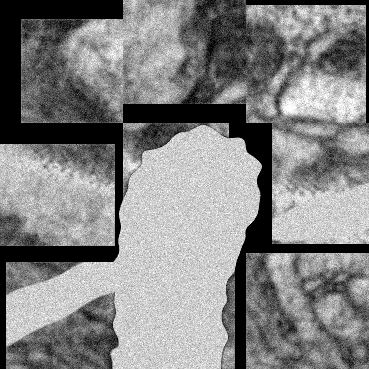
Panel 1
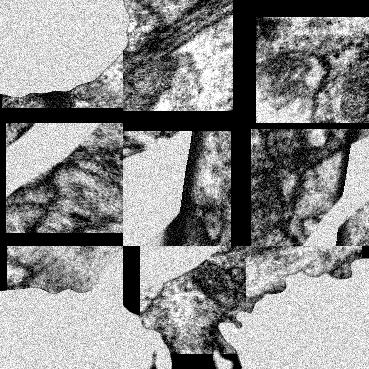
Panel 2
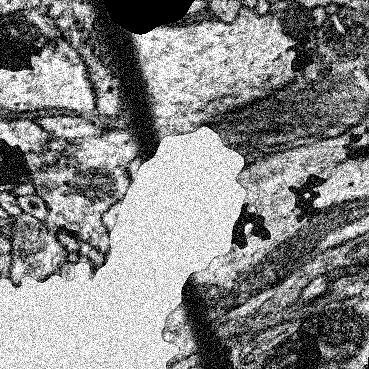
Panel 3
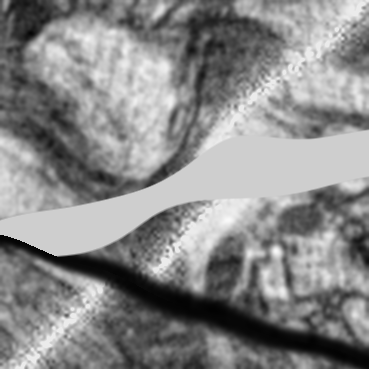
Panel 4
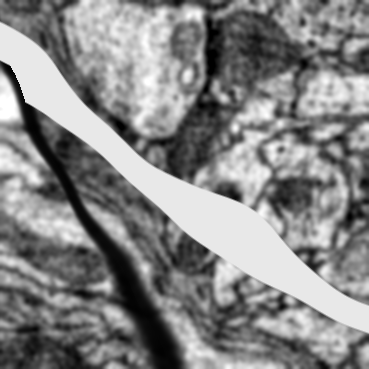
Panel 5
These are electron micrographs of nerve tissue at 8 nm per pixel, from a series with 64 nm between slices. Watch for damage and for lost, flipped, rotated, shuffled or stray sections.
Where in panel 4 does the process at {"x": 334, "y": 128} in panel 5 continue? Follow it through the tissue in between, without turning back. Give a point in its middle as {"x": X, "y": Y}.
{"x": 282, "y": 116}

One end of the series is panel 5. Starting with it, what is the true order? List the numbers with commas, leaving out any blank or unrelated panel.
5, 3, 1, 4, 2

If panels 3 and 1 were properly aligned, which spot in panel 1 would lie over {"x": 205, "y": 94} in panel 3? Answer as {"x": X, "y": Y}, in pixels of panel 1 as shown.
{"x": 128, "y": 63}

